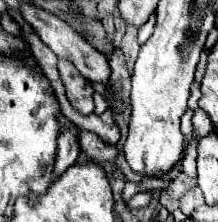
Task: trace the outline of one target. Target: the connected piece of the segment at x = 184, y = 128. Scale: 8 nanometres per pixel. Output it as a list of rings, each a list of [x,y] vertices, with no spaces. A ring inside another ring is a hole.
[[[188,108],[187,111],[184,113],[183,117],[181,117],[180,121],[181,132],[188,139],[195,137],[193,134],[193,127],[191,122],[193,113],[194,113],[193,110]]]

